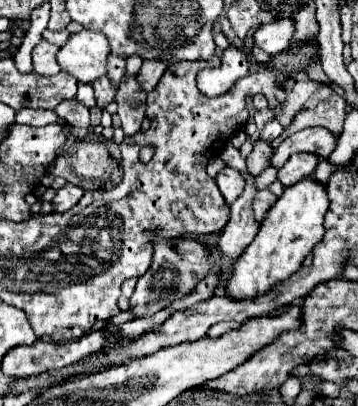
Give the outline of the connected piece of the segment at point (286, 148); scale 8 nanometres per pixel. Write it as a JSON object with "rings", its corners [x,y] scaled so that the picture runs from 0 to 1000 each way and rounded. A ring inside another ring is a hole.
{"rings":[[[911,313],[844,318],[782,352],[782,362],[760,382],[760,411],[782,416],[799,401],[799,392],[810,392],[810,382],[844,377],[844,372],[877,377],[877,382],[911,392],[933,372],[939,352],[944,352],[944,333],[916,323]]]}

